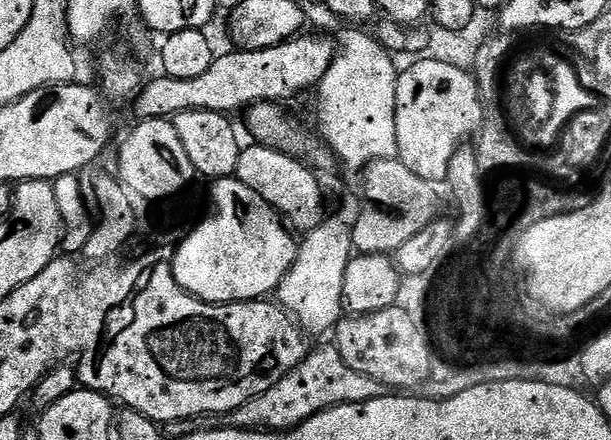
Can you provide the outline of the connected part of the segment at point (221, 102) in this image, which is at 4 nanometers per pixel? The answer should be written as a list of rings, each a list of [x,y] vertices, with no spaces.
[[[305,35],[254,52],[234,50],[226,57],[214,59],[211,67],[204,74],[199,74],[199,78],[158,75],[158,80],[150,84],[148,81],[135,97],[138,117],[141,120],[159,120],[175,117],[187,110],[233,114],[236,108],[245,110],[255,104],[286,102],[308,88],[316,89],[332,64],[335,44],[325,36]]]

